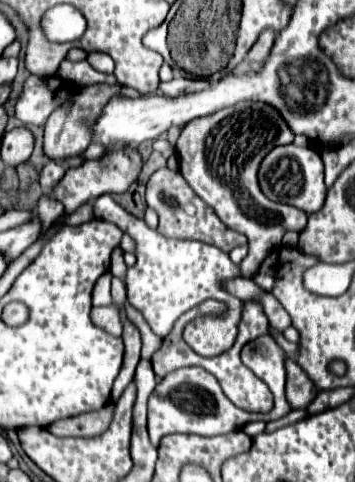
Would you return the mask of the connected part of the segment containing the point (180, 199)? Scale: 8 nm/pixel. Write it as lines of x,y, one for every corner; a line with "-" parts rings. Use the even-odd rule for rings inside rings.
161,168
157,170
149,182
147,182
147,204
157,210
159,214
159,230
161,234
167,234
167,238
189,238
189,240
201,240
207,244
213,244
225,252
231,252
235,246
247,244
247,238
231,228
227,228
217,214
191,190
191,186
185,182
185,178
177,170

